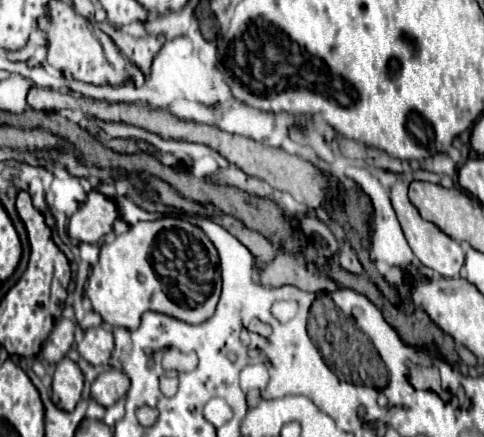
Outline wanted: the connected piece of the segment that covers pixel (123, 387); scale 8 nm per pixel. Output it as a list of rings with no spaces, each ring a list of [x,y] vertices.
[[[112,368],[112,370],[100,374],[100,376],[94,380],[94,384],[92,384],[92,388],[90,388],[90,394],[92,394],[92,398],[94,398],[98,404],[102,404],[104,408],[108,408],[108,406],[112,406],[114,402],[118,402],[120,398],[126,396],[128,386],[130,386],[128,376],[126,376],[122,370]]]

